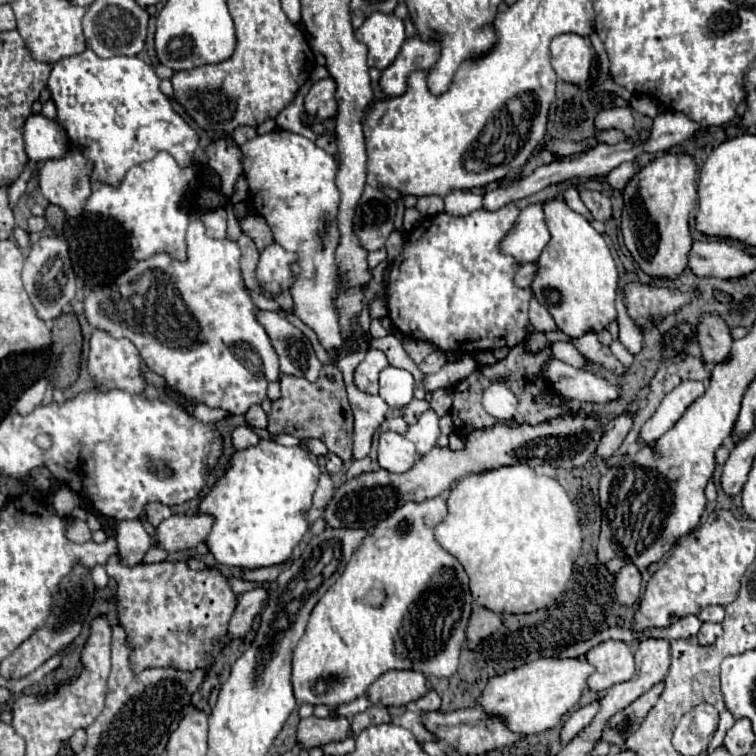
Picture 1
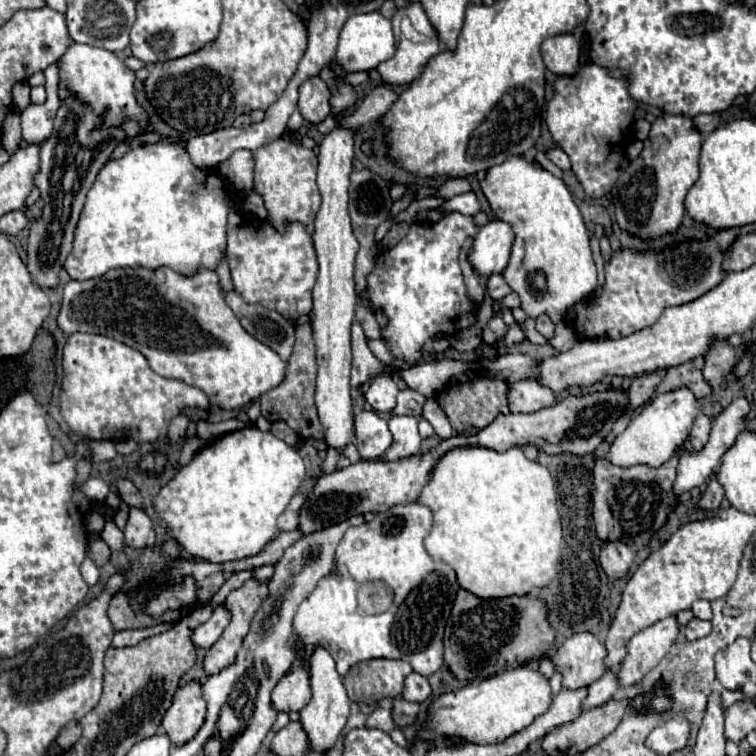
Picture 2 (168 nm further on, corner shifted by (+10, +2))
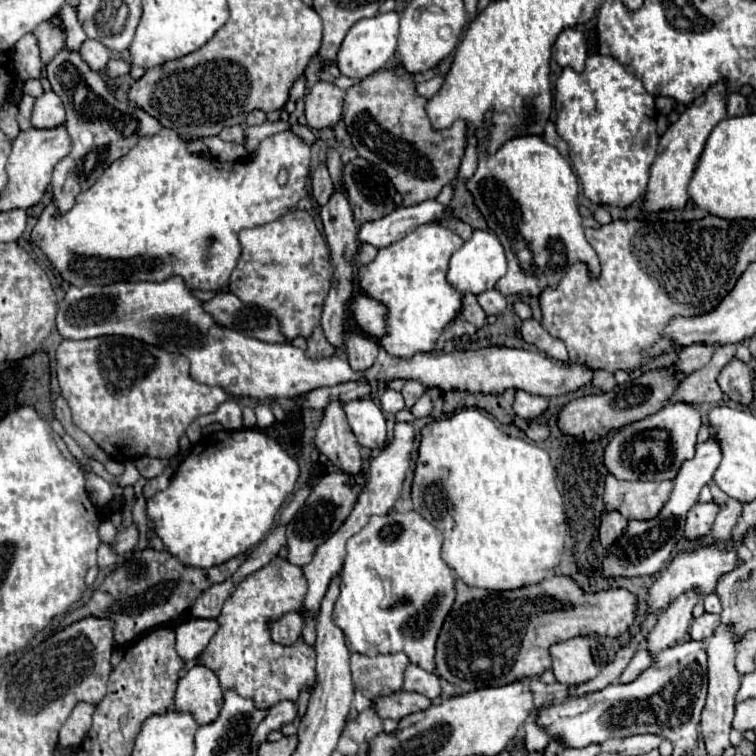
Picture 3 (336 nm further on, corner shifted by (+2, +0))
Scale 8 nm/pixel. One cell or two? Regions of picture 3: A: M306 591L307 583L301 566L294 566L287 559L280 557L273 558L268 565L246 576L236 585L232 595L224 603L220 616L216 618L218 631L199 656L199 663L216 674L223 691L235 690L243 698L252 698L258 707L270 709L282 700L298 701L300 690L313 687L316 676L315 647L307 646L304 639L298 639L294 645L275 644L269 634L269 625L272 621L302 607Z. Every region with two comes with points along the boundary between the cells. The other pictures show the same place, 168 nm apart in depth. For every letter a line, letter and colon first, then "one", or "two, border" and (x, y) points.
A: one

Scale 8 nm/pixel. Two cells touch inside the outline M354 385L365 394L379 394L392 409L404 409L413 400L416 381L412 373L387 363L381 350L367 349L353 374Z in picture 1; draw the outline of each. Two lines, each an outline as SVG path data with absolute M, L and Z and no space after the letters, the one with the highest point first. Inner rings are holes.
M367 349L365 358L358 364L353 374L354 385L365 394L379 394L380 371L388 365L381 350Z
M387 365L380 371L379 395L392 409L404 409L413 400L413 393L417 387L412 373L400 367Z

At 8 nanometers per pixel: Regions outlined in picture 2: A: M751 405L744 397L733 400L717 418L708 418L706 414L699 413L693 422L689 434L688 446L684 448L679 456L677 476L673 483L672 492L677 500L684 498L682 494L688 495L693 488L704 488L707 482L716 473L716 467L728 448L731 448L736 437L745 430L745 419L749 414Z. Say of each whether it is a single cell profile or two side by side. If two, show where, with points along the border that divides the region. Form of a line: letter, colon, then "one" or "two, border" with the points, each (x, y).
A: two, border (712, 420), (707, 440), (703, 446), (695, 449), (688, 447)

